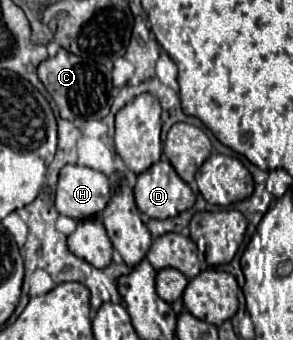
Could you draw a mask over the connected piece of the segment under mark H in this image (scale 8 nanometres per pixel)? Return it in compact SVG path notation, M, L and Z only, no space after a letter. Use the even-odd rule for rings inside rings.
M64 165L56 187L56 209L60 215L82 221L94 217L108 205L108 193L108 177L102 171L82 165Z

